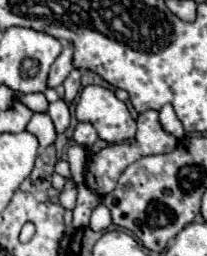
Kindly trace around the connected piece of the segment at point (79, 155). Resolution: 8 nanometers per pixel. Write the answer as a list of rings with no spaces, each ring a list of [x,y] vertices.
[[[72,145],[68,149],[68,163],[70,163],[72,179],[76,183],[84,183],[84,175],[86,175],[86,153],[84,153],[84,147]]]

